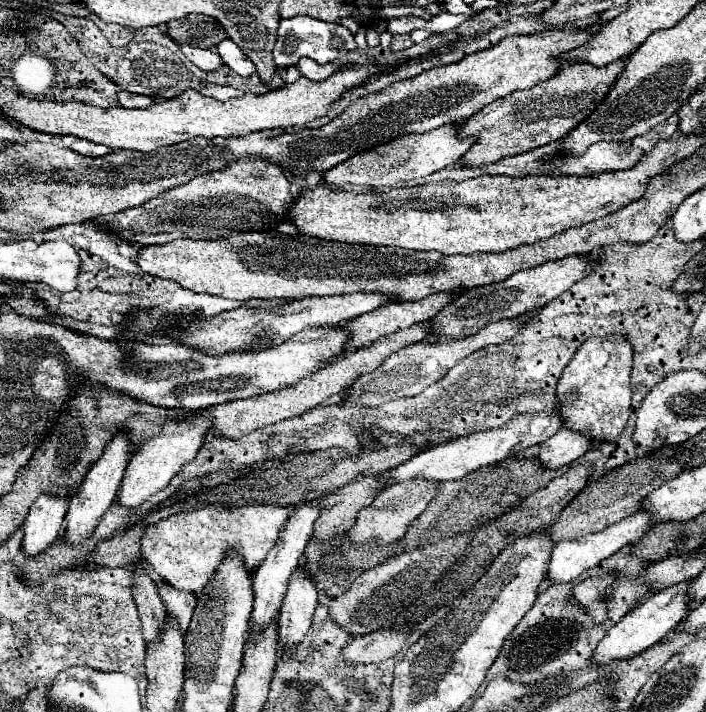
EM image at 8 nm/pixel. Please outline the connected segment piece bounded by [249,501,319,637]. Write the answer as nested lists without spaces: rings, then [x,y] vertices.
[[[315,501],[311,503],[305,503],[305,505],[299,505],[295,507],[295,513],[287,519],[287,525],[279,537],[279,541],[271,547],[271,551],[267,553],[267,559],[263,561],[263,565],[259,567],[259,571],[255,571],[253,575],[253,593],[255,593],[255,603],[253,603],[253,613],[251,613],[251,629],[249,629],[249,635],[251,637],[257,637],[261,635],[273,621],[277,621],[279,617],[279,611],[281,611],[281,603],[285,599],[285,593],[287,593],[287,585],[289,585],[289,579],[295,571],[295,567],[299,565],[301,557],[303,557],[303,551],[311,539],[311,533],[313,533],[313,523],[319,515],[319,507]]]

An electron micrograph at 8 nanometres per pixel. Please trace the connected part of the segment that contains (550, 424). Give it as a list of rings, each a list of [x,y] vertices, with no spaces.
[[[539,413],[539,415],[523,415],[511,423],[507,423],[507,427],[503,429],[491,429],[491,431],[483,431],[483,433],[473,433],[469,437],[461,437],[455,441],[447,441],[435,447],[429,447],[417,455],[413,455],[409,461],[401,463],[399,467],[393,467],[385,473],[381,473],[379,479],[379,487],[387,489],[393,487],[397,483],[405,483],[411,479],[427,479],[427,481],[455,481],[465,477],[467,473],[481,469],[485,465],[491,463],[499,463],[503,459],[509,459],[533,445],[543,443],[547,437],[551,437],[555,431],[561,429],[561,419],[559,413],[555,415],[547,415],[547,413]]]

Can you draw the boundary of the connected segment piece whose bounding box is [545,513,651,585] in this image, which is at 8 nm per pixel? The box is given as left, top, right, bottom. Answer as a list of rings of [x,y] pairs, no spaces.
[[[637,513],[631,515],[619,523],[609,525],[607,529],[599,531],[599,533],[589,533],[583,535],[581,539],[575,541],[561,541],[559,545],[553,547],[551,551],[551,561],[547,565],[547,575],[545,575],[545,585],[561,585],[561,583],[569,583],[575,577],[579,577],[583,571],[599,565],[603,559],[611,557],[613,553],[617,553],[619,549],[623,549],[625,545],[637,541],[643,537],[643,533],[649,529],[649,515],[647,513]]]

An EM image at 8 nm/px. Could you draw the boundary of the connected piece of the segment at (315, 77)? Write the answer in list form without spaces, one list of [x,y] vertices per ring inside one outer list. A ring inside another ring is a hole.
[[[301,57],[295,67],[299,69],[299,73],[301,73],[303,77],[307,77],[307,79],[311,79],[311,81],[323,81],[323,79],[331,77],[331,75],[339,69],[337,63],[323,63],[323,65],[321,65],[321,63],[317,63],[317,61],[309,59],[309,57]]]

